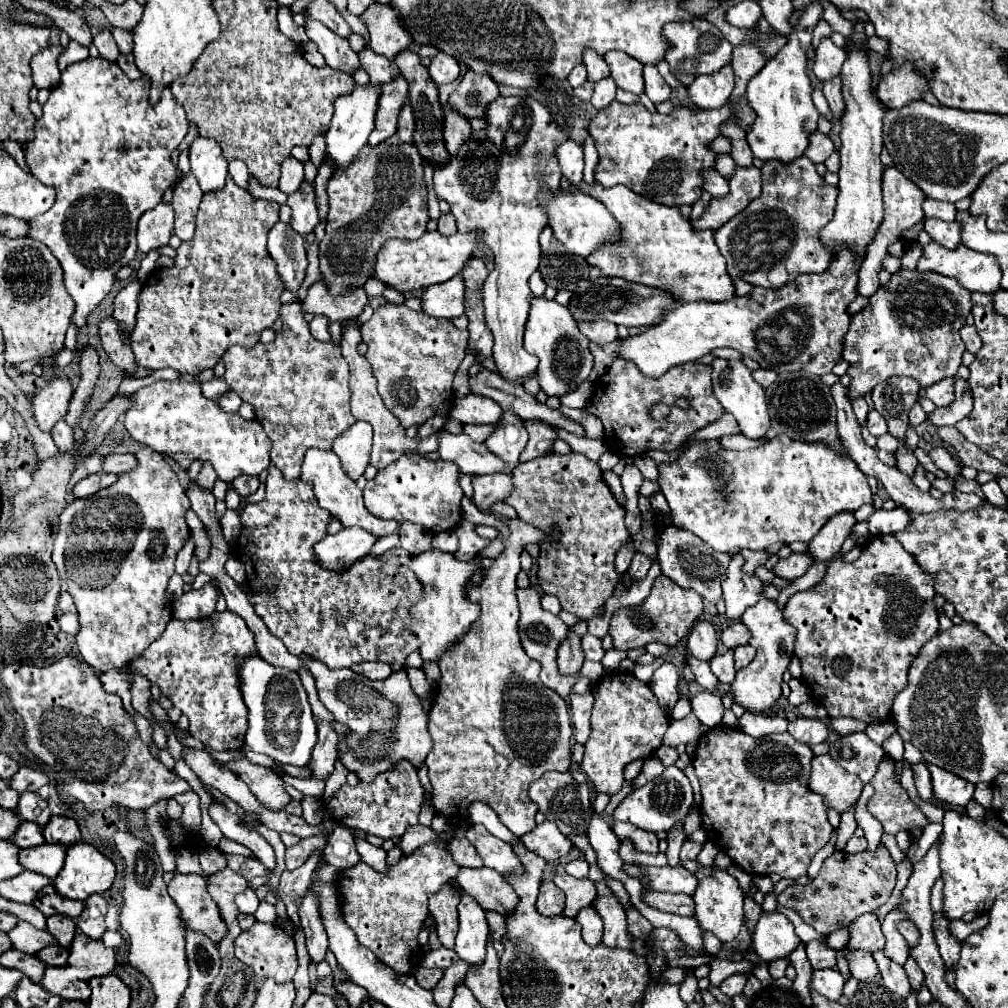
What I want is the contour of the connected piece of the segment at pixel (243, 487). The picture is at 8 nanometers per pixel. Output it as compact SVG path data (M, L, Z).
M241 475L239 479L233 479L233 481L231 481L231 487L235 487L235 491L237 491L239 495L247 497L247 495L251 495L251 493L257 491L257 487L259 487L259 477L255 477L255 475Z

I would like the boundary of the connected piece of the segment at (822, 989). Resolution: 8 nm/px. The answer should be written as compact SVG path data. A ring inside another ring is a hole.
M837 969L813 971L813 981L811 981L813 989L815 989L819 995L831 999L831 1001L837 1001L837 999L841 997L841 993L843 993L843 983L845 983L845 979L841 977L841 973L839 973Z

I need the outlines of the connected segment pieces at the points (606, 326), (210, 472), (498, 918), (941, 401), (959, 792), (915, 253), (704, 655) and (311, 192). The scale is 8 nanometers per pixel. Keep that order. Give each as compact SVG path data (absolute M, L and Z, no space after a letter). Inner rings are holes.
M577 323L581 333L587 335L593 343L605 345L617 339L617 327L613 323Z
M205 462L196 479L202 487L212 490L217 478L213 466L209 462Z
M489 911L489 913L487 913L487 919L489 919L489 929L491 929L491 935L501 939L501 935L503 935L503 933L507 933L507 923L505 923L503 915L497 915L497 913Z
M955 377L941 379L939 383L927 387L927 399L931 399L937 407L943 407L953 401L953 391L955 391Z
M929 765L929 773L933 779L933 793L937 799L947 801L951 805L967 805L973 799L973 791L975 791L973 783L967 783L965 779L937 765Z
M913 243L913 245L909 245L907 247L907 251L905 251L905 259L901 259L901 267L907 270L914 270L917 267L917 261L919 261L919 255L921 255L921 245L919 243Z
M697 621L687 639L687 653L699 661L709 661L717 649L717 631L709 621Z
M303 181L301 187L289 195L287 205L293 211L291 217L291 227L299 231L303 237L315 229L319 223L319 213L317 213L317 203L315 203L315 187L309 181Z

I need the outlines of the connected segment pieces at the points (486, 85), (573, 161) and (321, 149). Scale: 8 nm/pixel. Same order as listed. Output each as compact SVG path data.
M467 71L463 75L461 85L451 93L447 105L455 107L465 117L483 117L487 103L491 103L499 95L497 83L491 75L477 75Z
M567 139L561 147L557 147L557 157L561 165L561 173L575 185L577 181L583 179L583 167L585 167L585 157L583 157L583 147L579 147L575 141Z
M319 133L317 137L315 137L315 141L313 141L313 145L309 147L309 155L311 155L311 161L315 163L315 165L319 165L319 161L321 161L321 155L325 153L325 133Z

